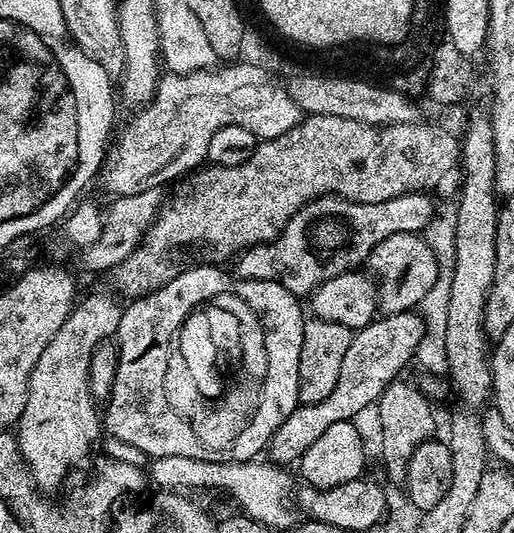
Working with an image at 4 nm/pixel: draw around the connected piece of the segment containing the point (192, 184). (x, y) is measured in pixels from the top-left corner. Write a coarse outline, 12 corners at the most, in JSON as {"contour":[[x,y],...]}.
{"contour":[[305,115],[204,166],[116,265],[145,296],[277,239],[320,196],[373,204],[451,174],[436,124]]}

